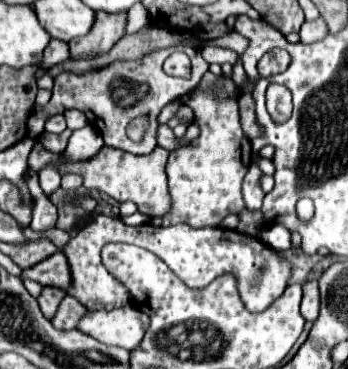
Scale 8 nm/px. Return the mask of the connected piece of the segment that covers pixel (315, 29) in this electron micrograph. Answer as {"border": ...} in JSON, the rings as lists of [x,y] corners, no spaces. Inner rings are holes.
{"border":[[[319,17],[314,22],[306,21],[299,31],[300,42],[303,44],[309,44],[316,39],[316,36],[317,39],[324,38],[327,32],[328,27],[322,17]],[[322,21],[323,21],[323,28],[321,25]]]}

